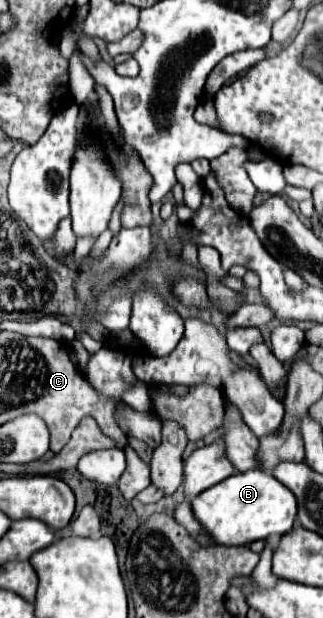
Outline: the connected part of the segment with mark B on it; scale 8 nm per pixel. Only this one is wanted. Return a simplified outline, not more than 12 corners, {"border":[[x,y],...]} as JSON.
{"border":[[263,470],[191,500],[219,546],[287,534],[295,496]]}

